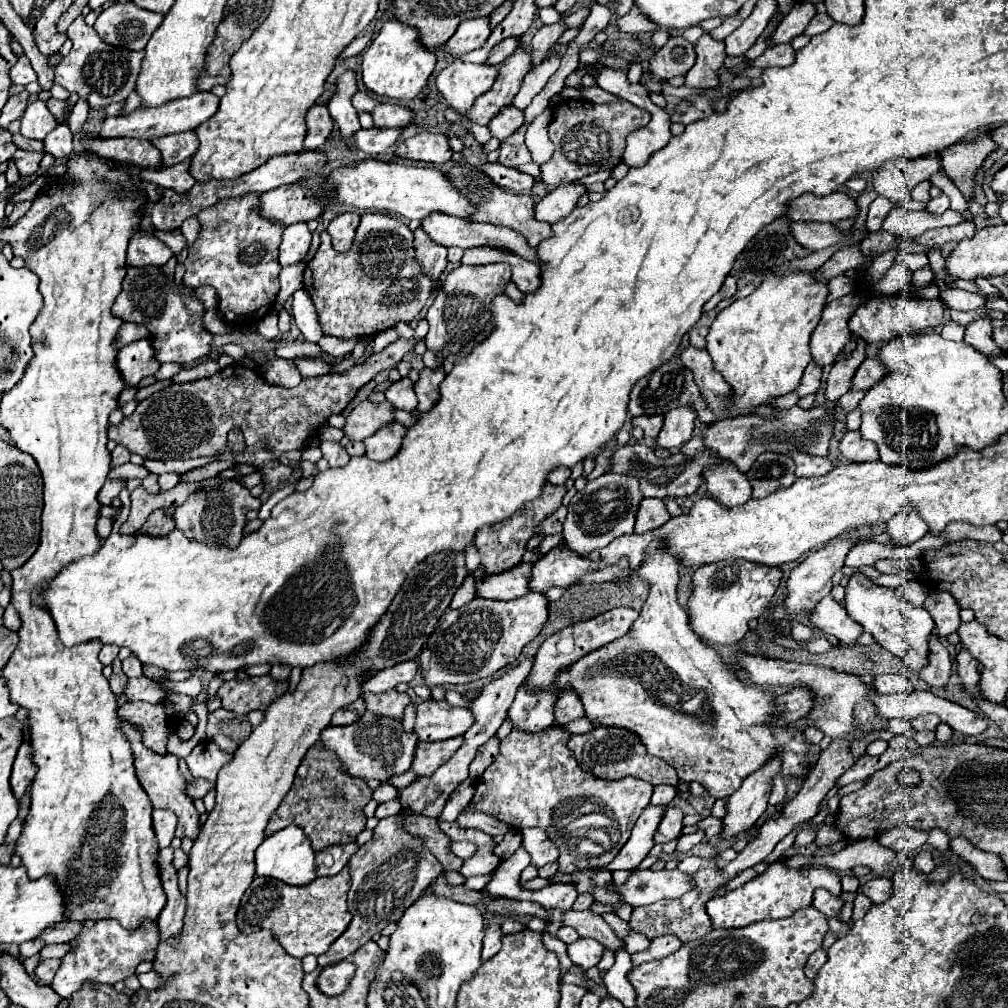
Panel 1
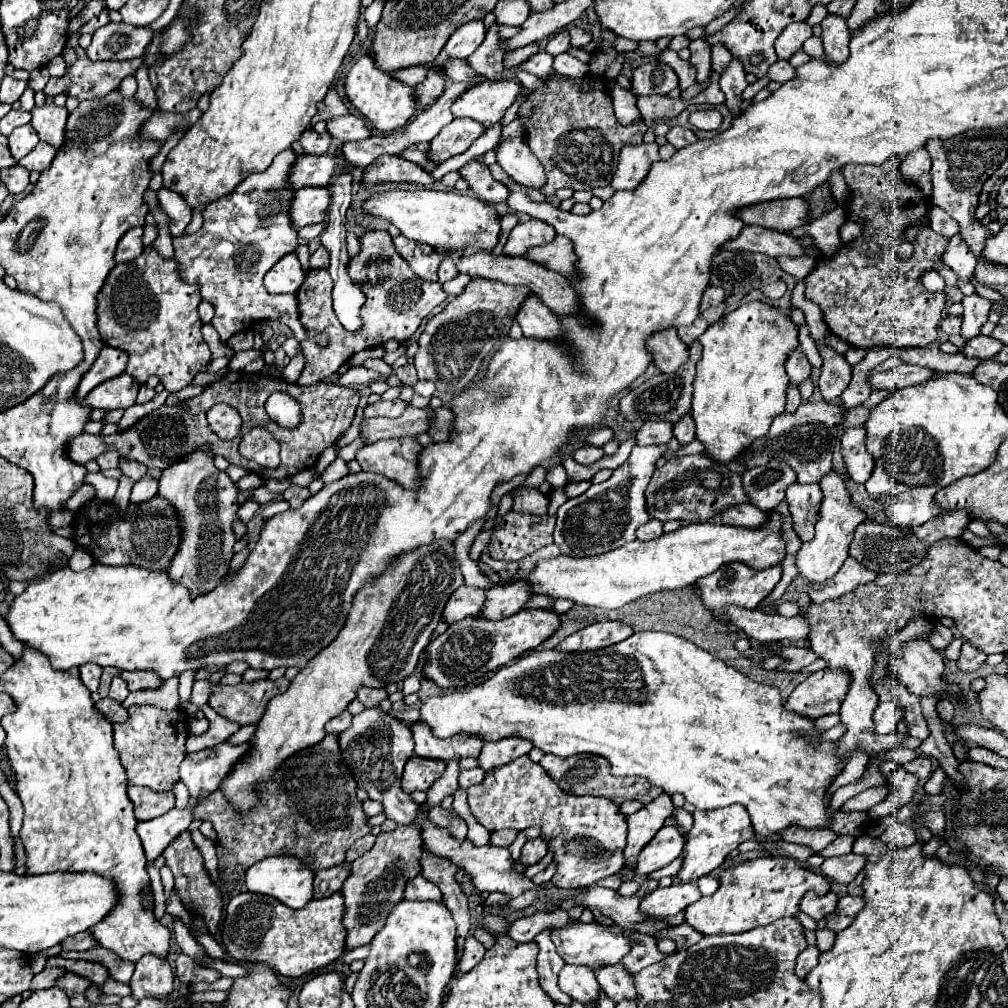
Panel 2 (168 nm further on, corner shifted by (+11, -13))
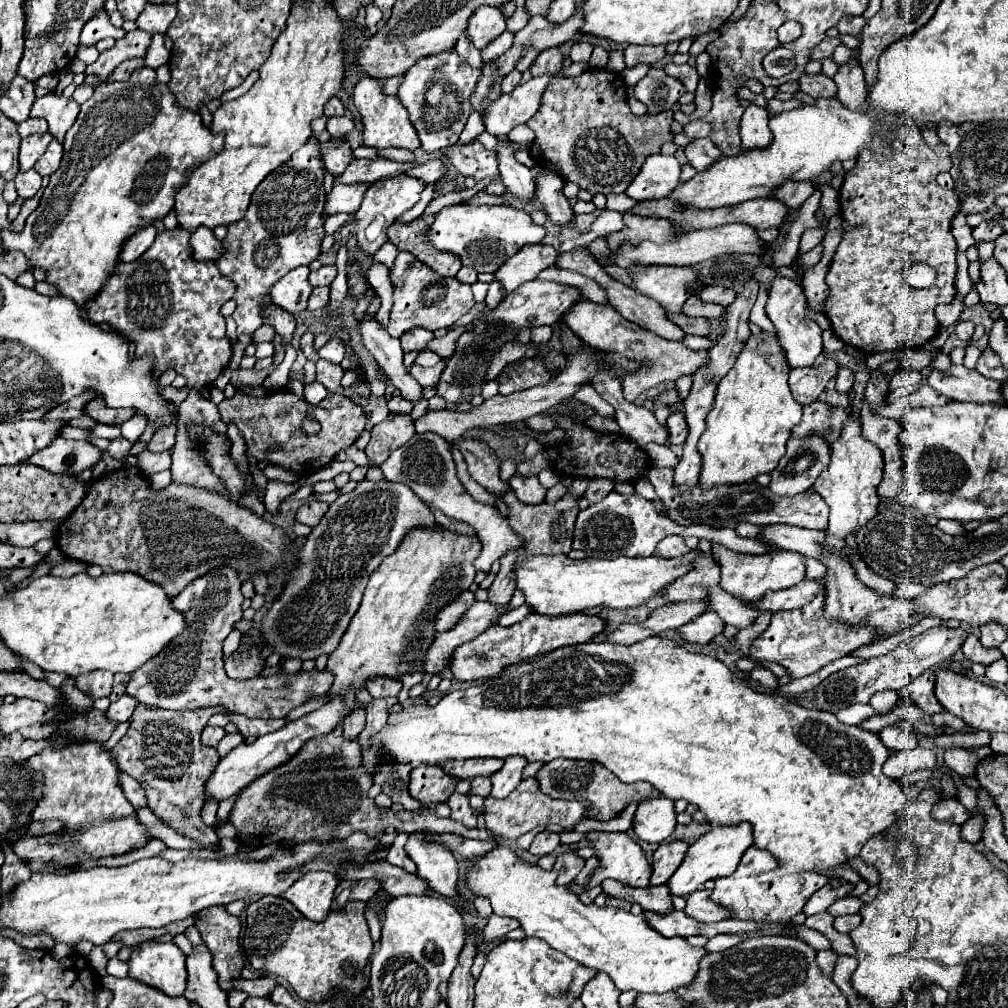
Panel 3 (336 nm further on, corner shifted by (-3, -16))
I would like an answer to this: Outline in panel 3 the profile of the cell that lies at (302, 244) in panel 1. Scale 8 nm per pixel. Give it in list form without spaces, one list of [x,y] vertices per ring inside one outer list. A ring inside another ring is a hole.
[[[295,268],[283,278],[279,278],[271,286],[271,304],[289,312],[289,314],[299,314],[307,308],[307,298],[311,294],[311,286],[307,284],[309,268]]]

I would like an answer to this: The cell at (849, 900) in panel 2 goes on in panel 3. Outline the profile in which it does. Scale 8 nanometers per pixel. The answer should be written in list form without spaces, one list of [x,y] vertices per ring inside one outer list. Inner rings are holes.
[[[839,898],[831,904],[831,908],[827,908],[827,912],[831,916],[843,916],[843,914],[857,914],[861,910],[863,902],[859,898]]]

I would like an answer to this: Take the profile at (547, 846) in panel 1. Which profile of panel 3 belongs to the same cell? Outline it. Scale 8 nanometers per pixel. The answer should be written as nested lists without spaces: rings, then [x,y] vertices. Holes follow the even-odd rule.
[[[539,832],[535,838],[533,838],[533,842],[531,842],[531,846],[529,846],[529,852],[533,854],[533,856],[545,856],[545,854],[551,854],[557,846],[559,846],[559,834],[555,834],[555,832]]]

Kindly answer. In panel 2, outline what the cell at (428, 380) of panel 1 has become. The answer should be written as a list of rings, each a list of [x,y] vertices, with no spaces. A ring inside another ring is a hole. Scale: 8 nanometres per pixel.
[[[439,407],[433,411],[433,417],[431,417],[431,423],[429,423],[429,437],[433,441],[445,441],[447,433],[449,433],[449,421],[451,421],[451,413],[447,407]]]

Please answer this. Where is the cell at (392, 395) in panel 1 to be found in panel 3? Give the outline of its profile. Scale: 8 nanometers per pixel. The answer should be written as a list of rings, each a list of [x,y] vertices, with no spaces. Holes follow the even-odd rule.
[[[389,414],[389,418],[371,430],[371,442],[365,450],[369,460],[375,464],[383,464],[387,456],[403,446],[415,434],[415,426],[411,416],[403,414]]]

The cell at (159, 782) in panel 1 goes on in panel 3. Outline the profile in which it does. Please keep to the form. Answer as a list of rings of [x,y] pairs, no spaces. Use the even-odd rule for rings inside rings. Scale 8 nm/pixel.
[[[209,908],[207,912],[199,912],[197,930],[213,954],[213,968],[219,976],[219,986],[229,994],[233,990],[233,980],[241,978],[245,966],[245,959],[239,955],[241,922],[225,908]]]

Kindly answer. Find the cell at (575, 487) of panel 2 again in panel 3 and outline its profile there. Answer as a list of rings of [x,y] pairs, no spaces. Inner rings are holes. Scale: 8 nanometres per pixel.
[[[591,480],[583,496],[593,504],[593,502],[603,500],[613,490],[613,486],[615,486],[615,482],[611,482],[611,480]]]

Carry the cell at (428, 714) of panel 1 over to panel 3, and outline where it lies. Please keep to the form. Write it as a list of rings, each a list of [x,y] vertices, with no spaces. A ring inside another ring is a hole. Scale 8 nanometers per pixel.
[[[453,760],[443,766],[443,772],[455,778],[477,778],[477,776],[493,776],[503,768],[503,760]]]

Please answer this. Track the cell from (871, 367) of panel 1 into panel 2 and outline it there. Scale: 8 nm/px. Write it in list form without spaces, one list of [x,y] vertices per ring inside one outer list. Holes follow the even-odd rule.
[[[899,365],[891,371],[885,373],[875,373],[867,379],[867,383],[871,385],[873,391],[877,389],[897,389],[897,387],[907,387],[907,385],[917,385],[923,383],[931,377],[933,373],[925,367],[917,367],[917,365]]]

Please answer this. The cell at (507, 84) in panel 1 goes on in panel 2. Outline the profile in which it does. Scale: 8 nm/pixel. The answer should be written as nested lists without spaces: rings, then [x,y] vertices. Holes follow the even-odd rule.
[[[453,119],[449,125],[445,125],[439,135],[431,141],[431,147],[427,155],[435,161],[441,163],[453,155],[459,155],[469,149],[469,145],[483,135],[487,129],[483,123],[473,121],[473,119]]]

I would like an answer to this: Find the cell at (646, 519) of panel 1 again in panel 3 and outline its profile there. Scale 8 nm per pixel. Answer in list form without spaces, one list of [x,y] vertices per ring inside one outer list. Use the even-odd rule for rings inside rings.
[[[667,536],[655,548],[655,556],[659,556],[659,558],[677,558],[687,552],[691,552],[691,548],[685,544],[685,540],[681,536]]]

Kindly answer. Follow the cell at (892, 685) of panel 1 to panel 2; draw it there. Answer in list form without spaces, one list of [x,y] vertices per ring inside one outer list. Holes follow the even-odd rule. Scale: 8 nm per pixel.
[[[879,701],[873,715],[875,729],[879,731],[879,735],[891,733],[901,719],[903,719],[903,709],[895,701]]]

